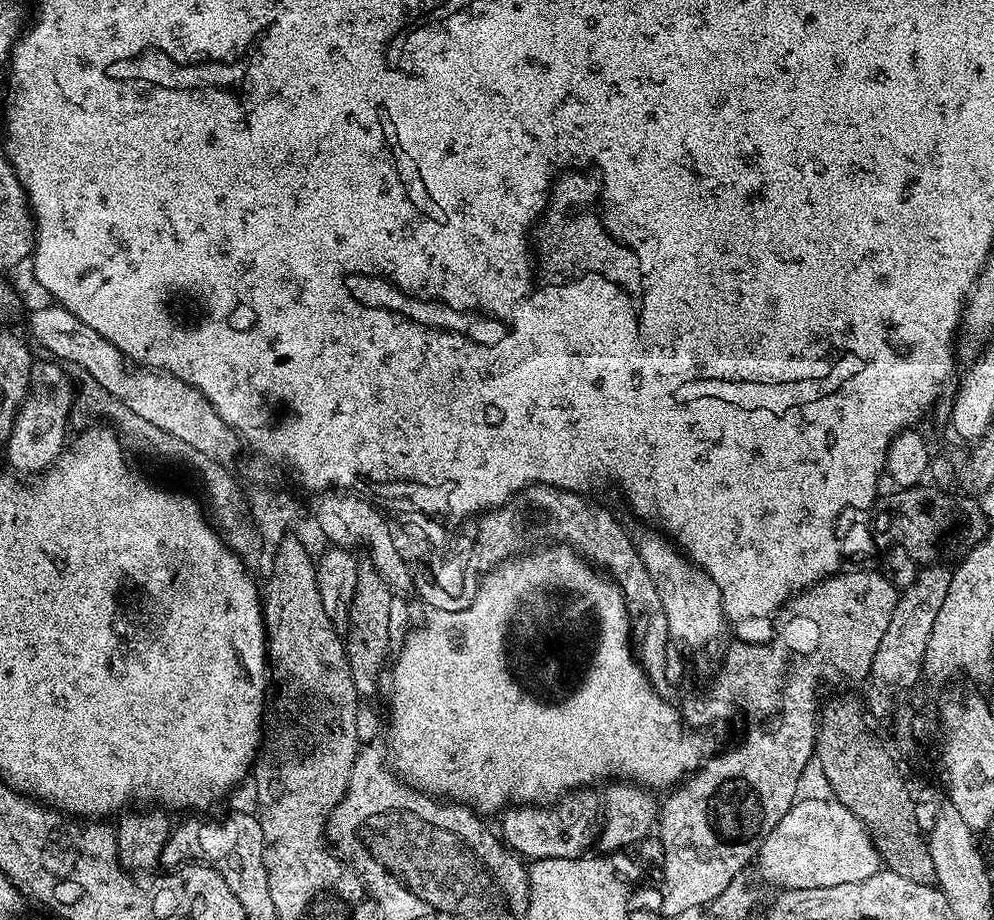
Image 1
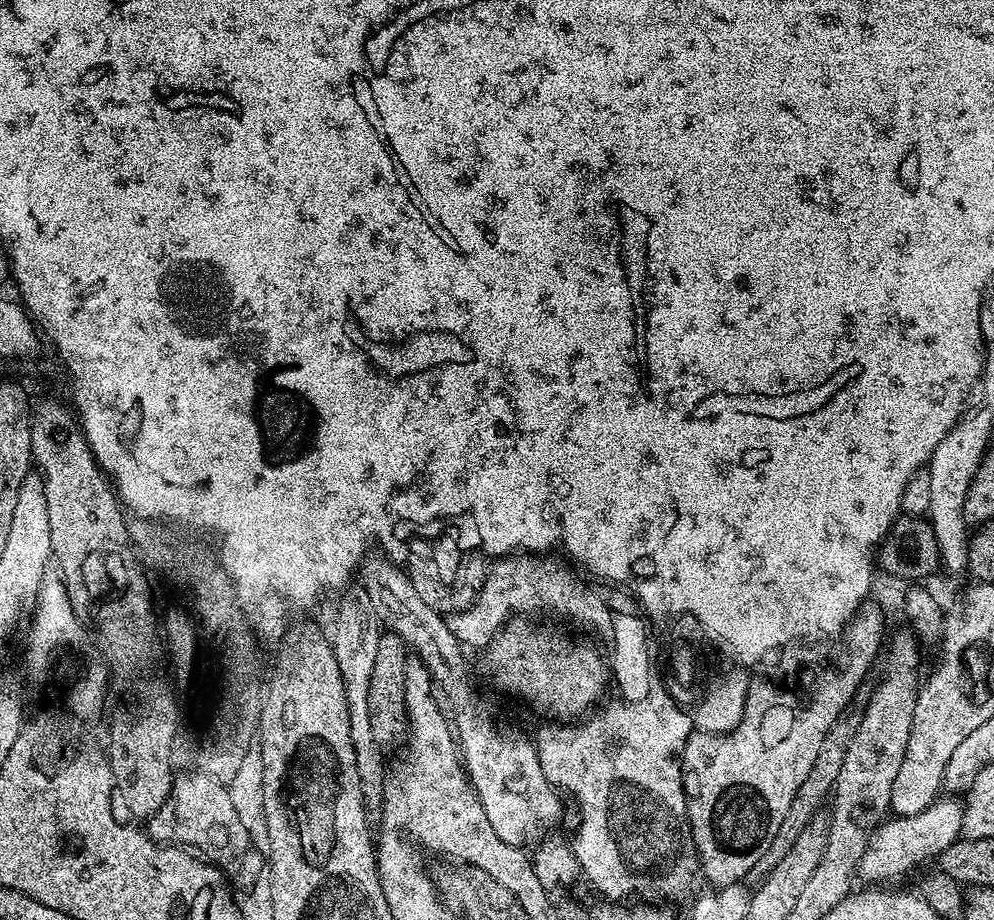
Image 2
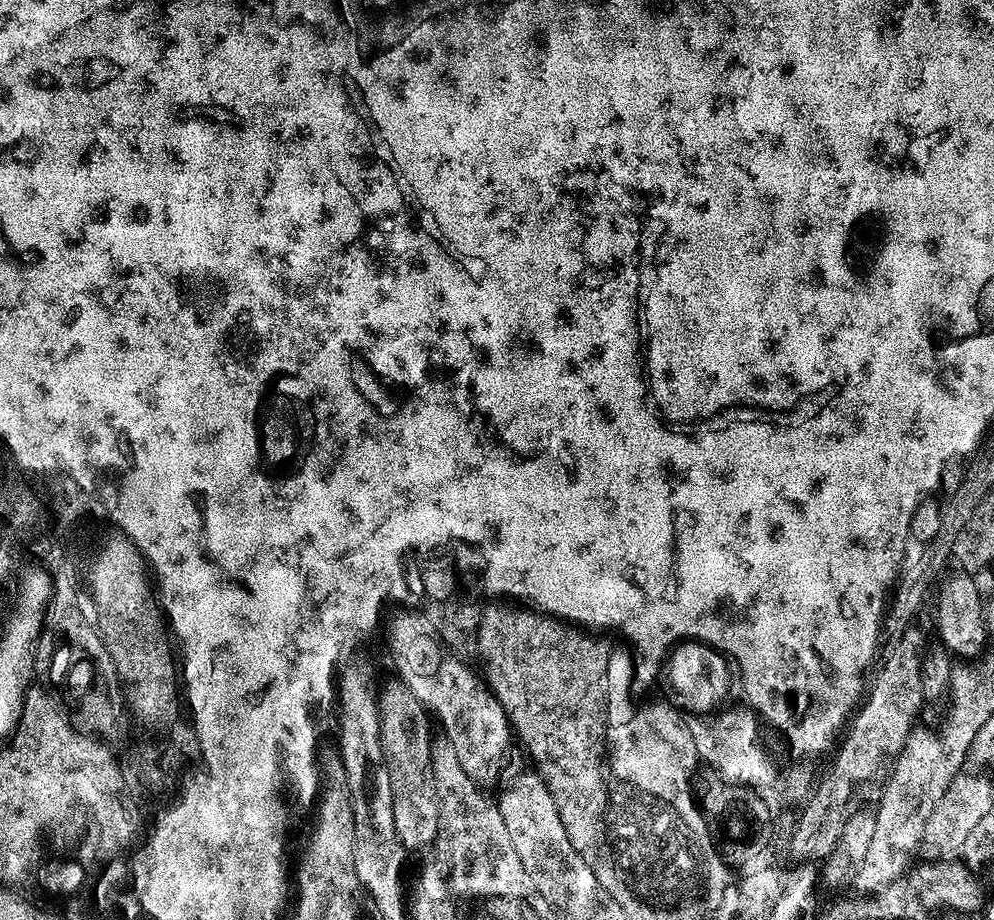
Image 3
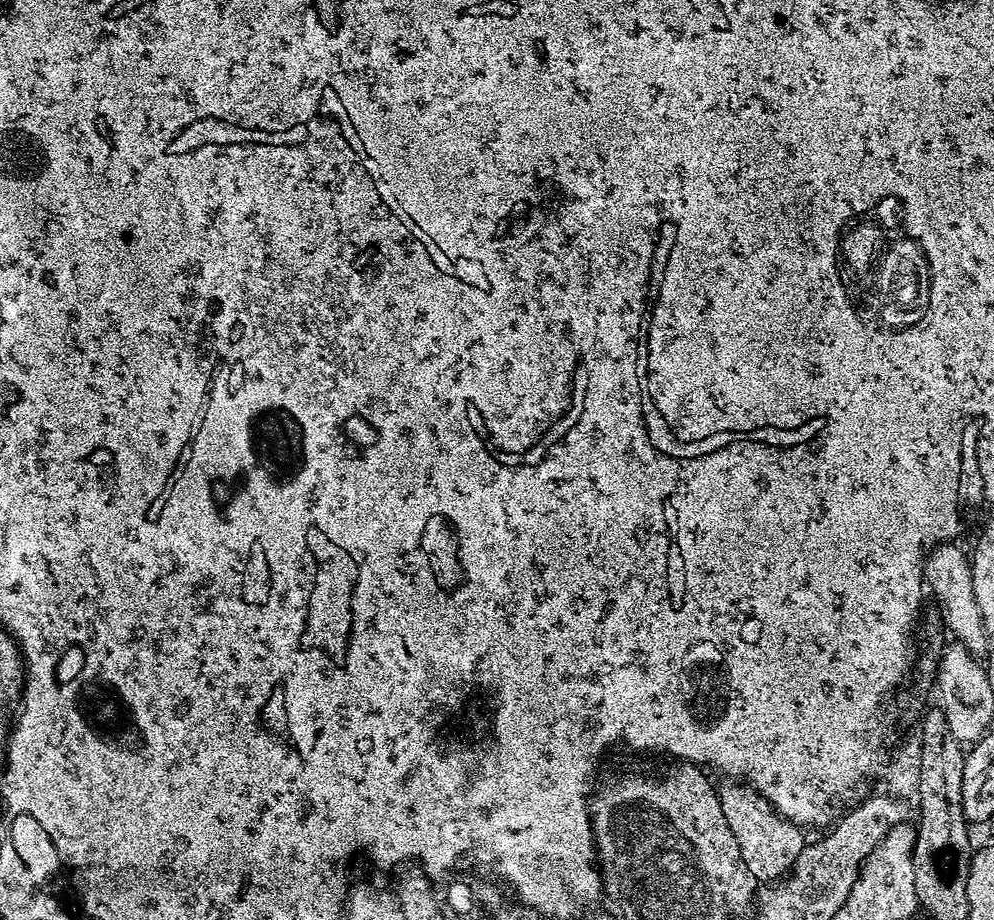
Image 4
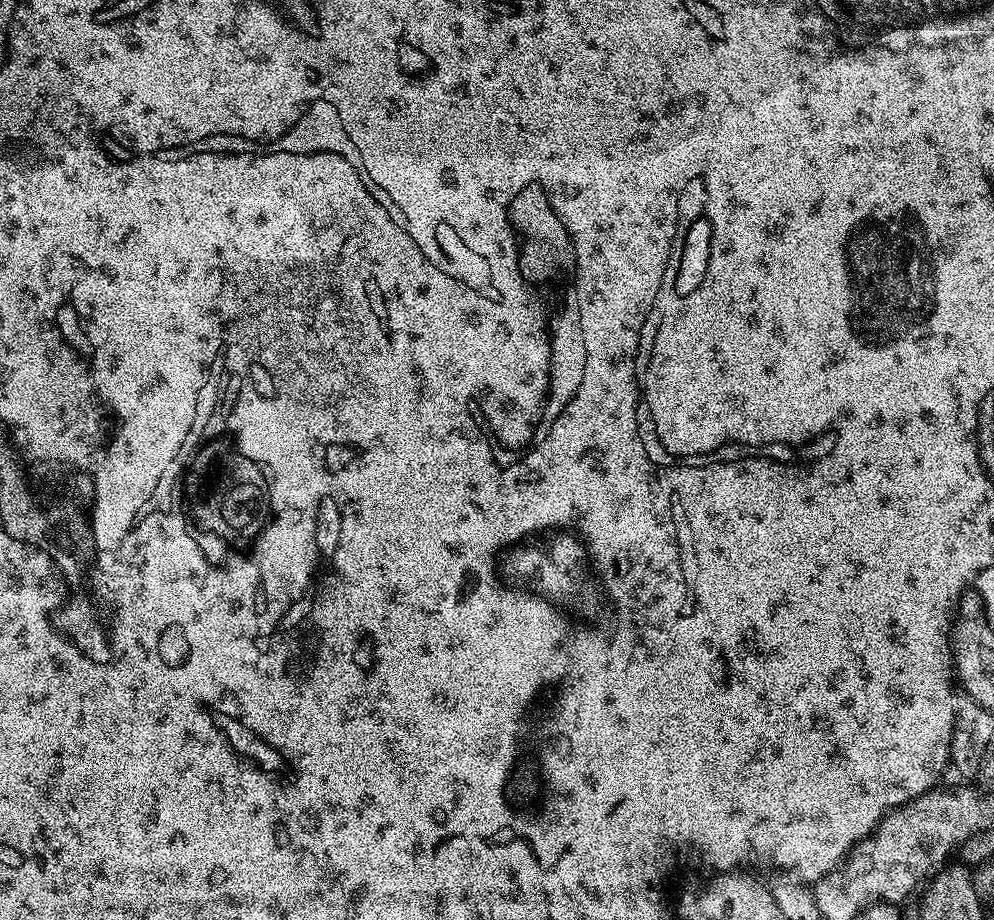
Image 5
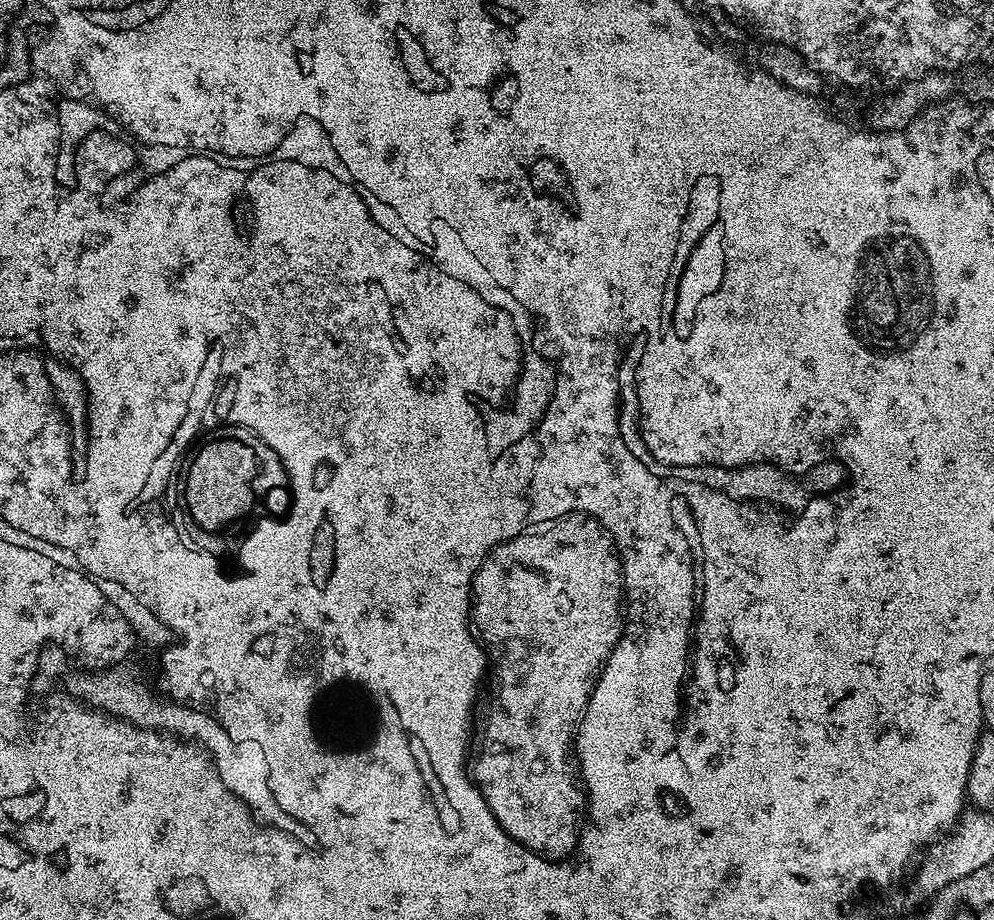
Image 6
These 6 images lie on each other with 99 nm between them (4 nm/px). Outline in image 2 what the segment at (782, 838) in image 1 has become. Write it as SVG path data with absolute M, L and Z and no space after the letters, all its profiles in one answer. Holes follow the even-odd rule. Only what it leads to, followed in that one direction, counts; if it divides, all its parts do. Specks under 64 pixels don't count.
M956 798L937 799L935 803L926 810L914 814L911 818L892 818L873 828L867 841L867 847L858 863L858 876L864 880L892 880L895 876L900 876L903 872L911 870L915 864L922 860L935 861L951 844L955 844L961 839L960 827L962 826L962 814L964 813L963 803Z

